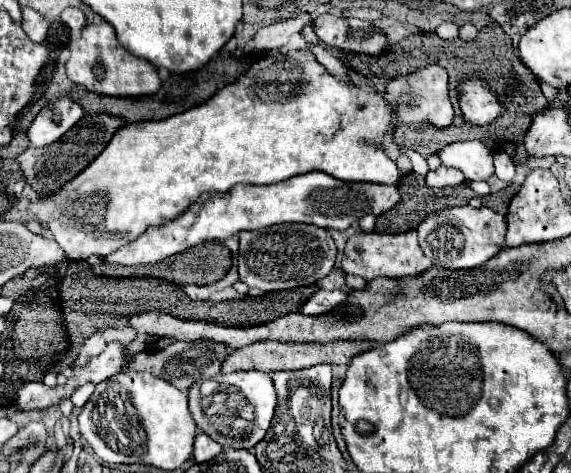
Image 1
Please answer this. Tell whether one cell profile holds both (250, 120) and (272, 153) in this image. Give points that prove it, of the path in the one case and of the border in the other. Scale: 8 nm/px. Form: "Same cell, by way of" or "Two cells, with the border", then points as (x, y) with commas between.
Same cell, by way of (266, 135)

